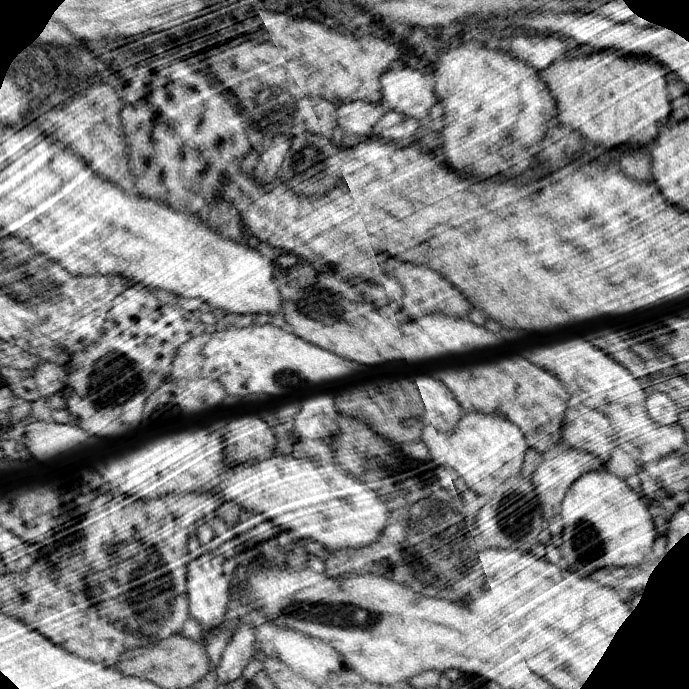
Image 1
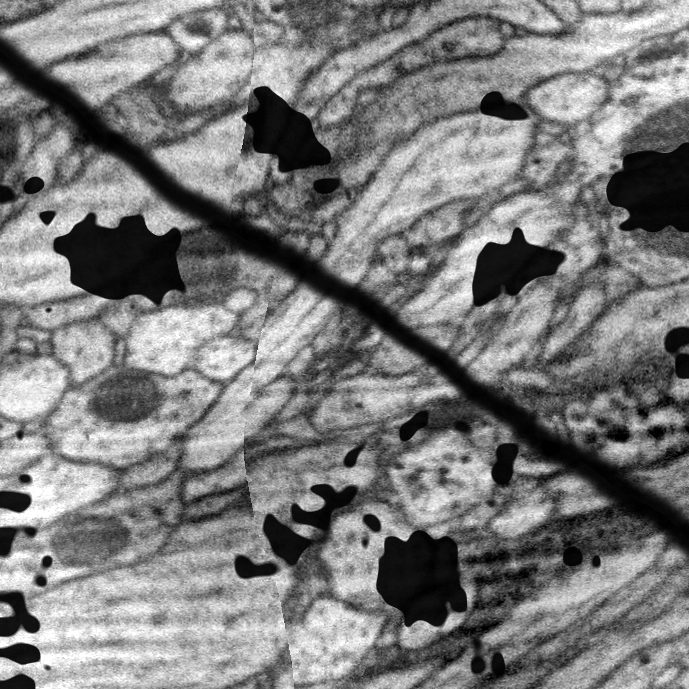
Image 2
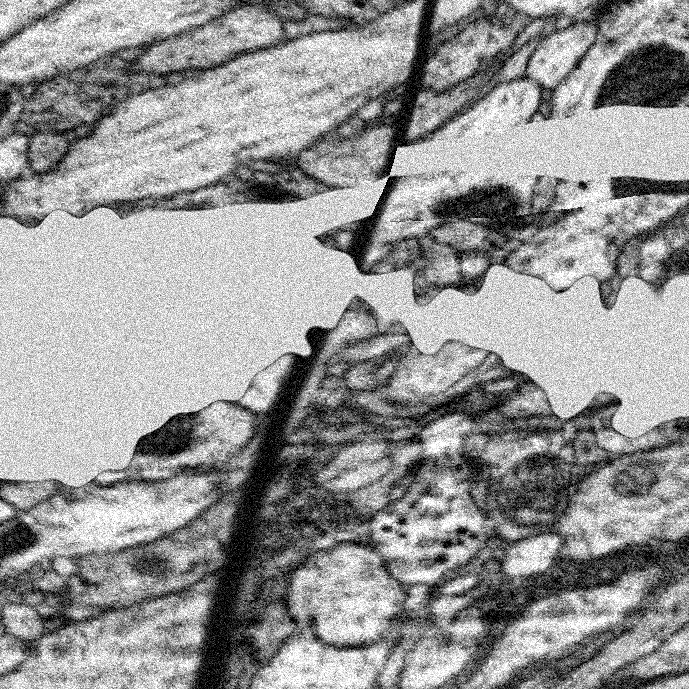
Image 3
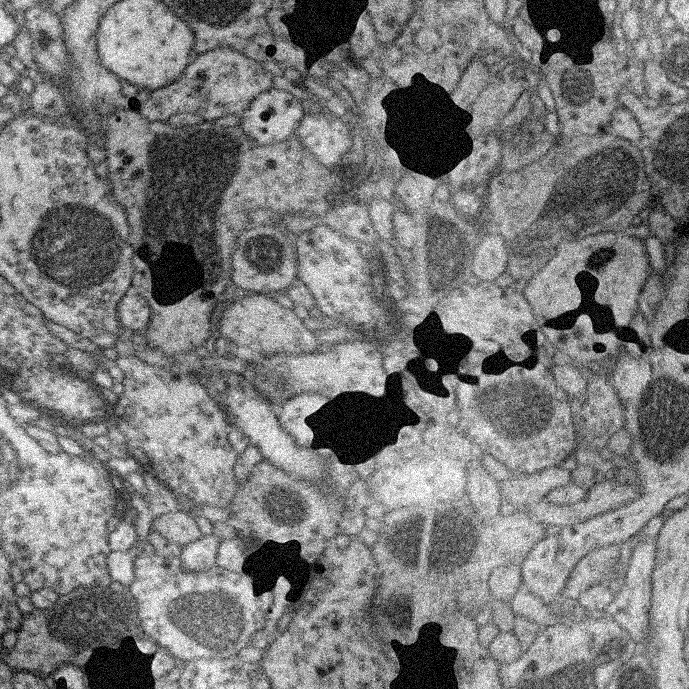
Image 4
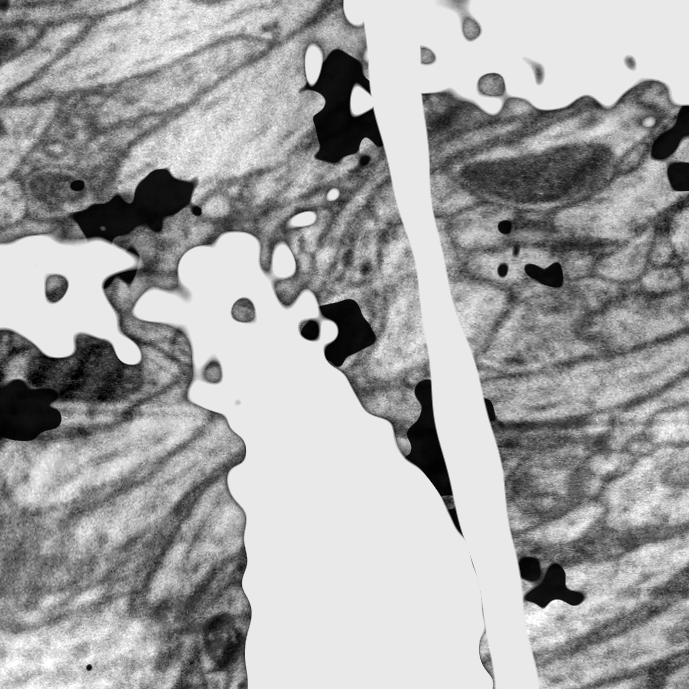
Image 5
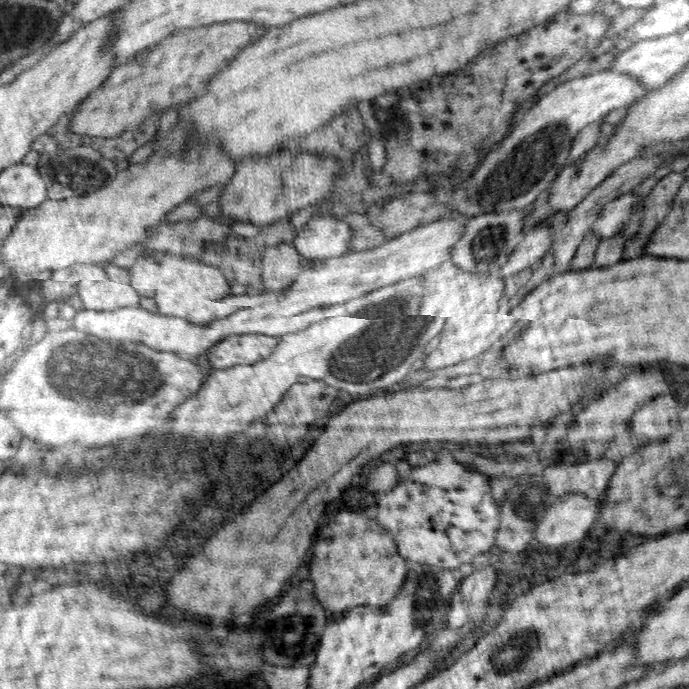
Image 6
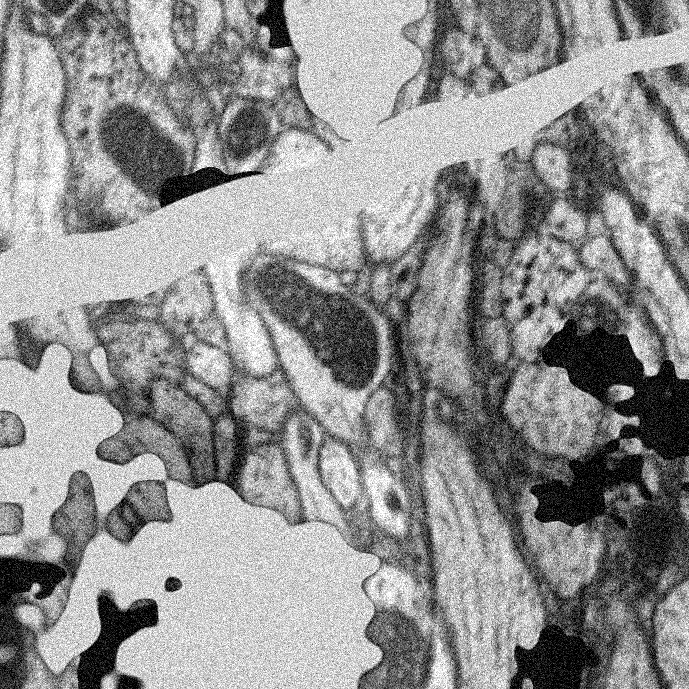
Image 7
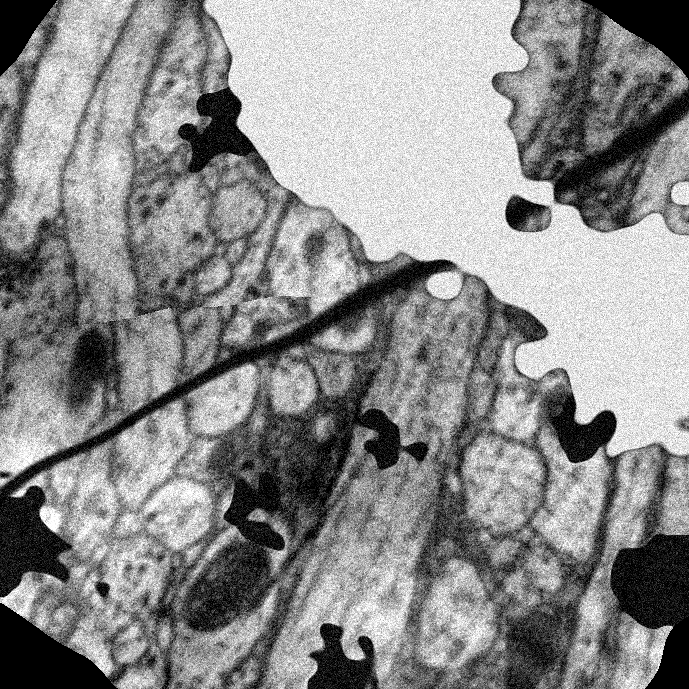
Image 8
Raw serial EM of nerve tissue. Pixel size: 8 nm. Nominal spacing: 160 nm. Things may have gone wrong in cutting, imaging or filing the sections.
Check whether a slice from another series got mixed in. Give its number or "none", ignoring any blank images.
4

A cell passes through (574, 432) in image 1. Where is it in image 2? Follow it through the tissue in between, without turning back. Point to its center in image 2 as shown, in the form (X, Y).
(14, 454)

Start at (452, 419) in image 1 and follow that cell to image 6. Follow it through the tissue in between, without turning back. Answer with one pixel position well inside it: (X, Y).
(249, 349)

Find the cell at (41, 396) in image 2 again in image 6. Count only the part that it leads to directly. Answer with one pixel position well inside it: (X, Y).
(352, 276)

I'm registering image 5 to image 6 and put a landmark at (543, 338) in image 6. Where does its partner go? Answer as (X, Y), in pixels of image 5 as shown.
(565, 337)

